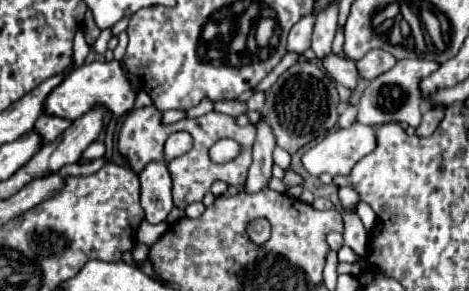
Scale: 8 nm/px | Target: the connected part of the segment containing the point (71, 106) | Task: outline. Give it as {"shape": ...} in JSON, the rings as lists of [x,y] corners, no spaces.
{"shape":[[[116,60],[112,62],[90,62],[74,68],[68,72],[62,82],[46,96],[44,100],[44,112],[50,116],[60,116],[66,120],[76,120],[82,114],[86,114],[94,104],[104,104],[112,114],[122,116],[132,110],[136,100],[136,92],[132,90],[128,78],[124,76],[120,64]]]}

